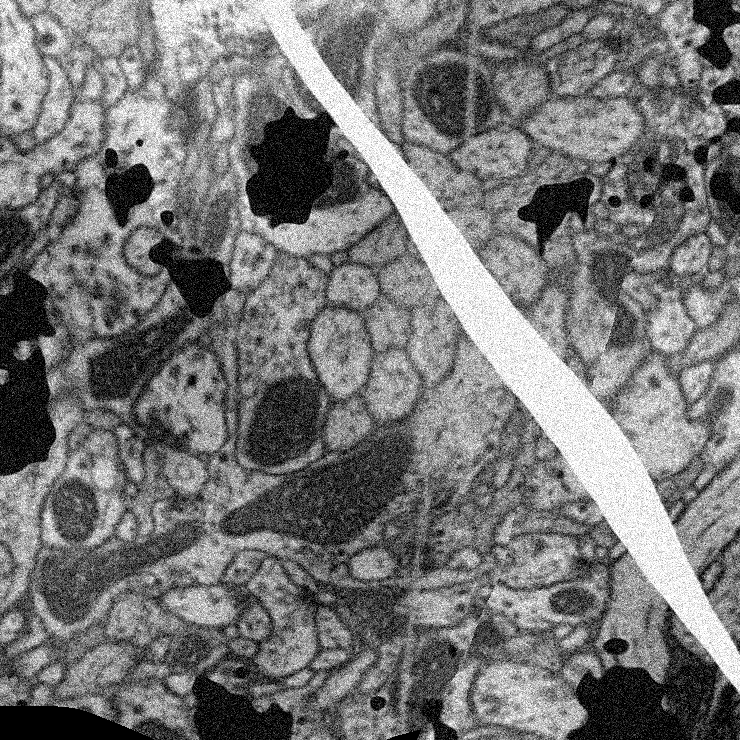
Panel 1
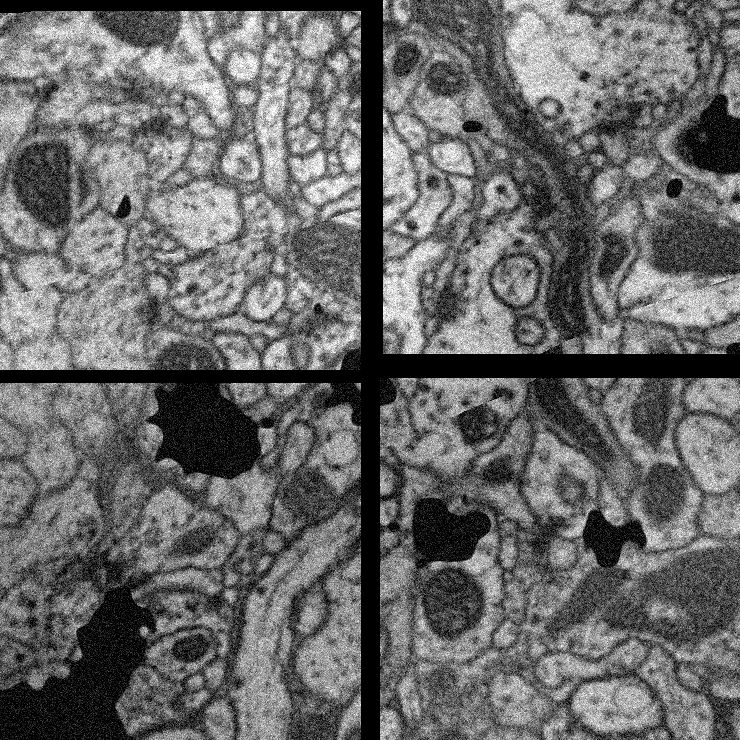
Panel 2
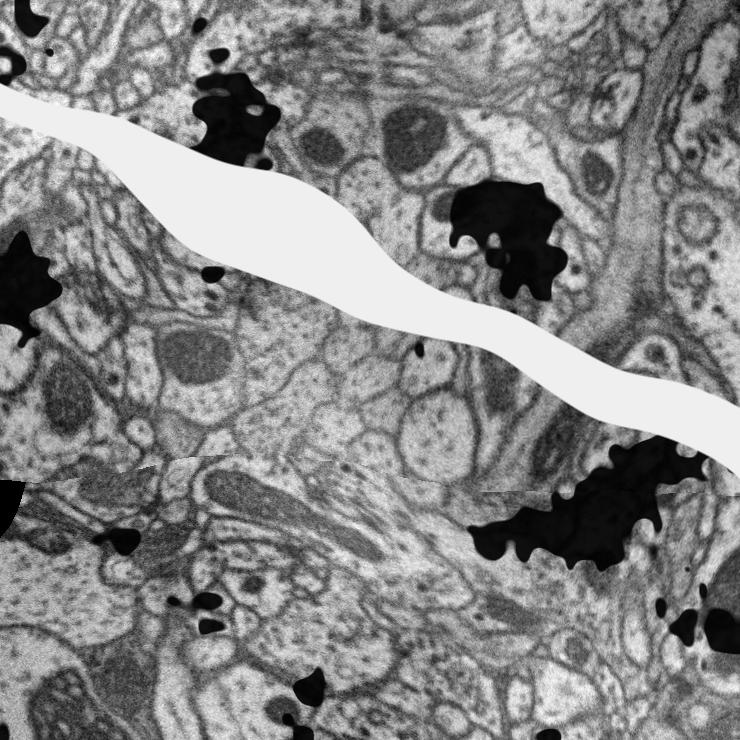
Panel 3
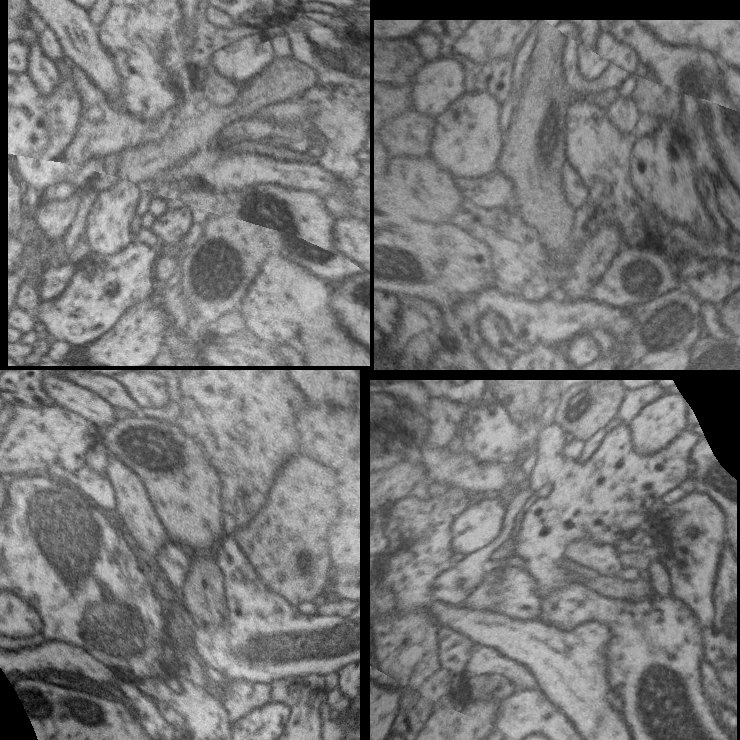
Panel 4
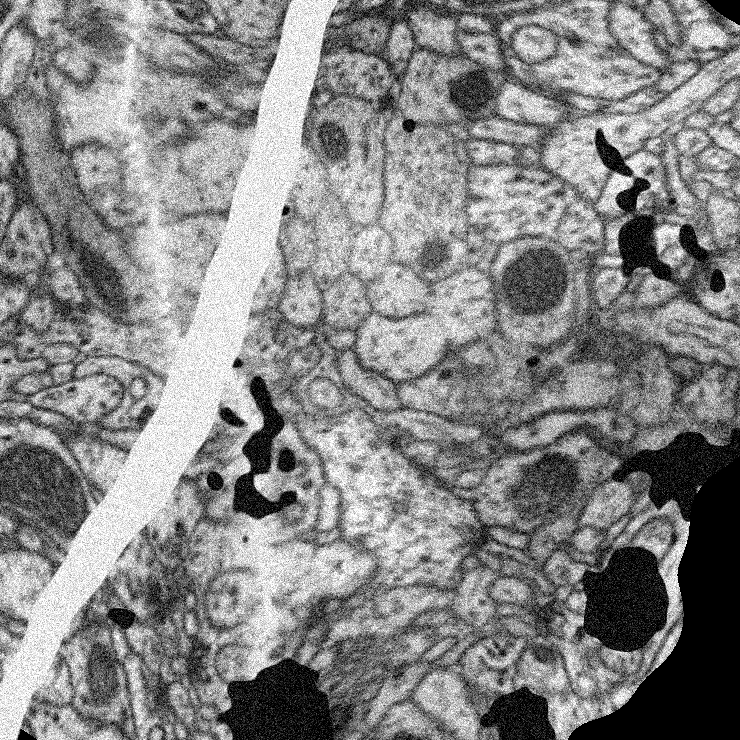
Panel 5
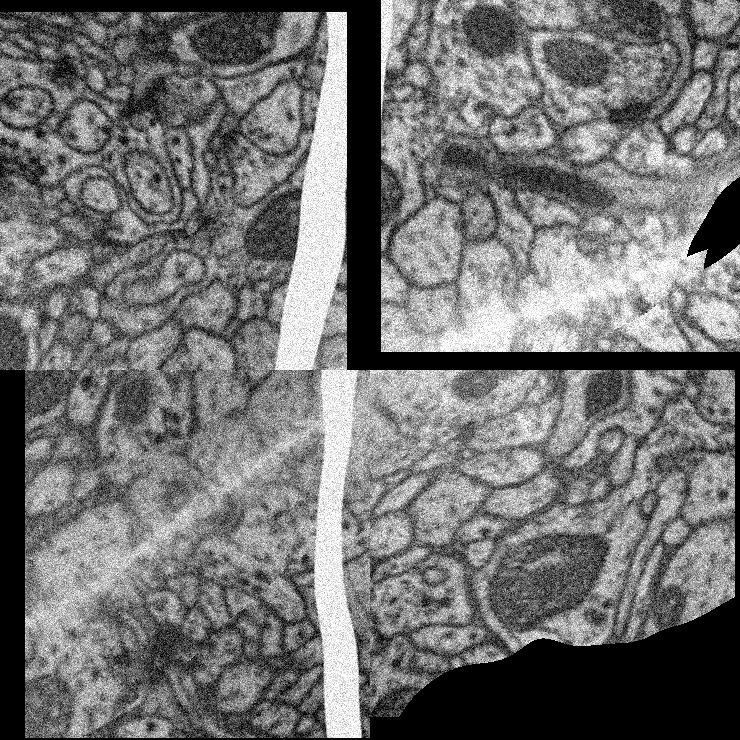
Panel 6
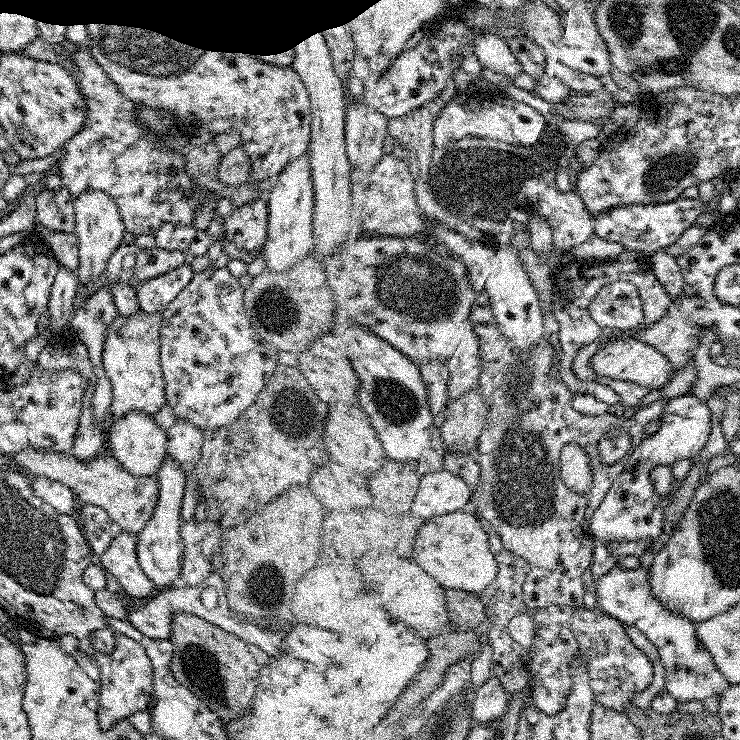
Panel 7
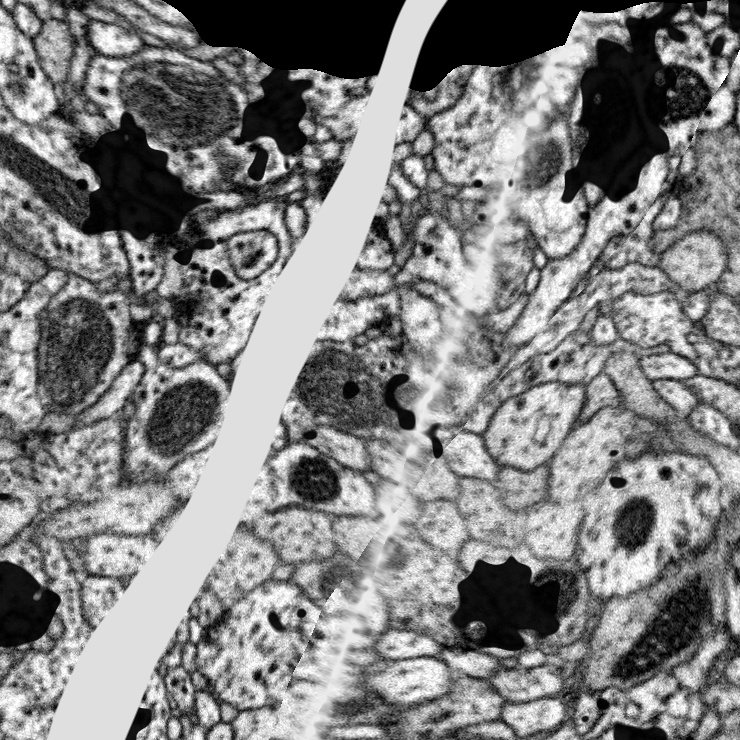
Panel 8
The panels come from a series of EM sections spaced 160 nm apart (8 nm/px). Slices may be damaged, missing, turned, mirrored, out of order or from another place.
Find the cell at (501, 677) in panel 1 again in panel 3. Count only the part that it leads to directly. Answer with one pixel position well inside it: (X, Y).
(249, 712)

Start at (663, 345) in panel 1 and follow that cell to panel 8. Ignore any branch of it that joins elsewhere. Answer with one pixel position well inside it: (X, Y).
(545, 715)

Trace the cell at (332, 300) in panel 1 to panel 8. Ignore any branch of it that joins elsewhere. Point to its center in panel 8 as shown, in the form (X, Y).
(466, 452)

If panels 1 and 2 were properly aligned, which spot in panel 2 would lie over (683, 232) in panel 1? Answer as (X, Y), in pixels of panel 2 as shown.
(253, 282)

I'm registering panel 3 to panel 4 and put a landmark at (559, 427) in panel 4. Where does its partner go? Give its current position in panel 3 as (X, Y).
(733, 16)

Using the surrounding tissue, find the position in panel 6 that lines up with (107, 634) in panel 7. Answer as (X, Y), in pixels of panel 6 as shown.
(640, 474)

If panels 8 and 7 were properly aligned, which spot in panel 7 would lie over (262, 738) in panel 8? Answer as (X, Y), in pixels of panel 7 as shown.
(131, 368)

